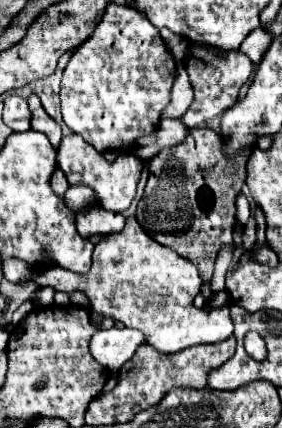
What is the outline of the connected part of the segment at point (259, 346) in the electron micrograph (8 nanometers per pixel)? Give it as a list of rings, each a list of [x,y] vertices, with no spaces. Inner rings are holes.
[[[249,331],[245,335],[245,351],[256,361],[262,361],[266,358],[266,354],[263,354],[263,339],[255,331]]]

